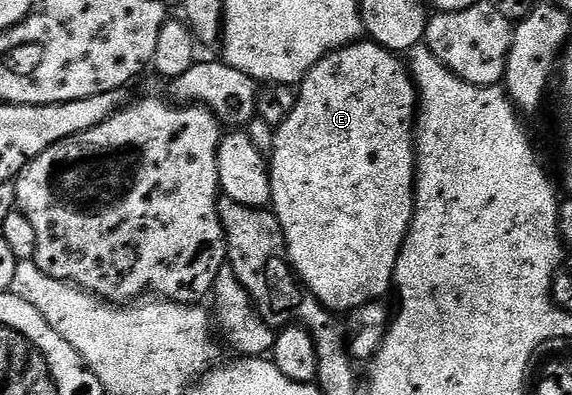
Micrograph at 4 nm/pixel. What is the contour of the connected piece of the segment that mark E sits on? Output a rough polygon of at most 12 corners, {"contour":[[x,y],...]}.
{"contour":[[371,39],[268,154],[298,280],[382,301],[414,218],[418,90]]}

